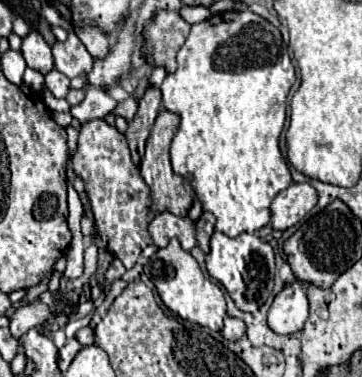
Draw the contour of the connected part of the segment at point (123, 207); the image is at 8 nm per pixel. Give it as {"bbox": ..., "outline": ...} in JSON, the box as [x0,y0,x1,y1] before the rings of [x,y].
{"bbox":[71,120,155,268],"outline":[[[91,120],[79,130],[79,148],[71,158],[71,168],[85,180],[85,190],[91,200],[93,216],[99,228],[103,248],[117,256],[125,268],[133,268],[141,250],[151,244],[147,226],[155,212],[149,208],[151,190],[139,174],[139,168],[131,162],[131,154],[125,136],[105,120]]]}

